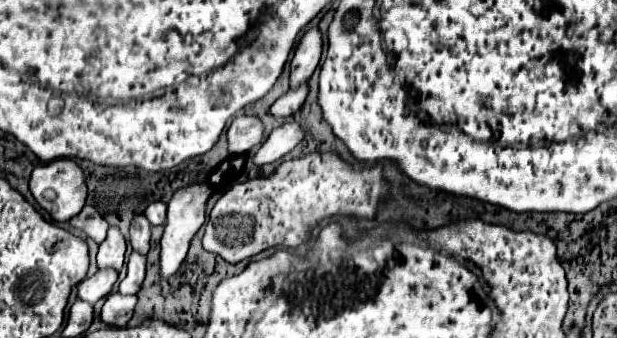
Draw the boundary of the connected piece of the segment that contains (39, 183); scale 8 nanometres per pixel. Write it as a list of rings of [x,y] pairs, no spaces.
[[[54,160],[36,166],[30,176],[30,192],[54,222],[68,222],[72,216],[76,216],[84,208],[88,196],[84,174],[74,160]]]

